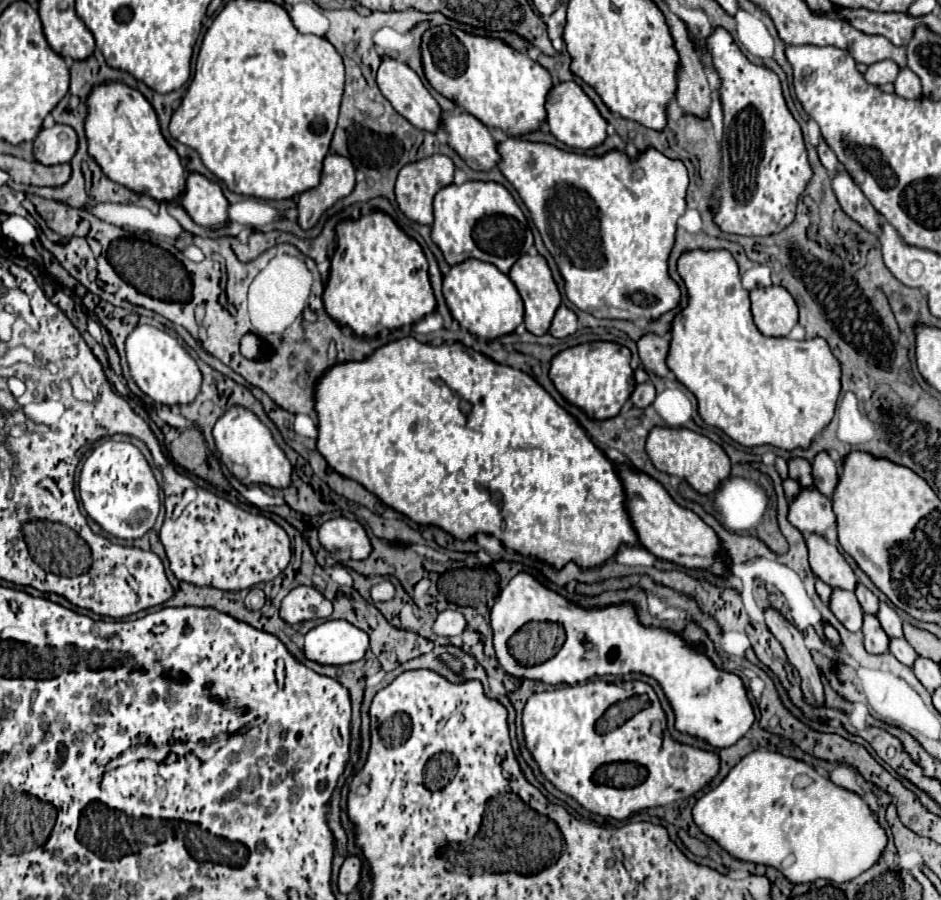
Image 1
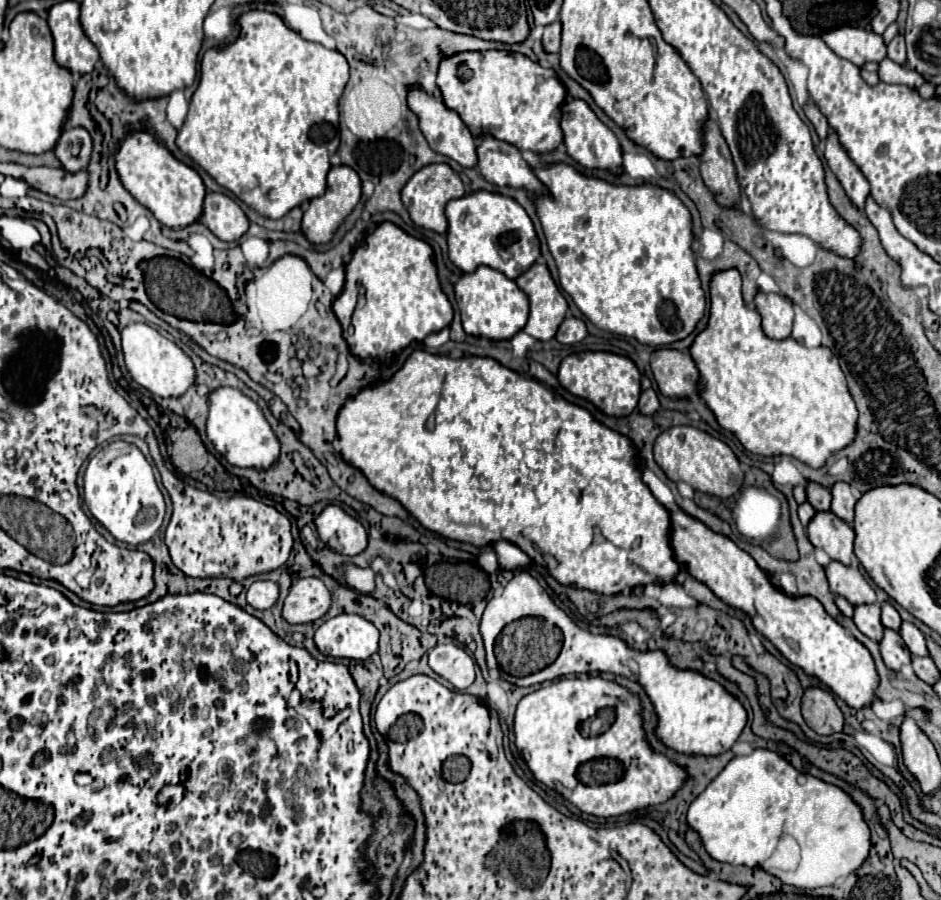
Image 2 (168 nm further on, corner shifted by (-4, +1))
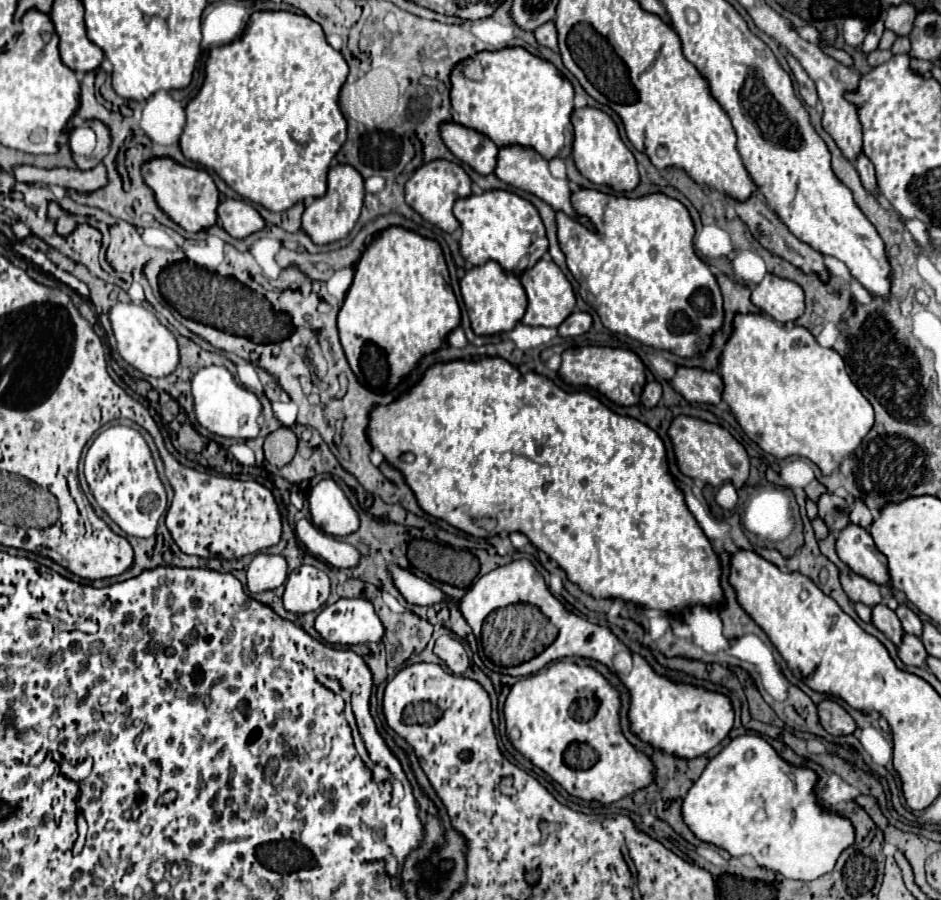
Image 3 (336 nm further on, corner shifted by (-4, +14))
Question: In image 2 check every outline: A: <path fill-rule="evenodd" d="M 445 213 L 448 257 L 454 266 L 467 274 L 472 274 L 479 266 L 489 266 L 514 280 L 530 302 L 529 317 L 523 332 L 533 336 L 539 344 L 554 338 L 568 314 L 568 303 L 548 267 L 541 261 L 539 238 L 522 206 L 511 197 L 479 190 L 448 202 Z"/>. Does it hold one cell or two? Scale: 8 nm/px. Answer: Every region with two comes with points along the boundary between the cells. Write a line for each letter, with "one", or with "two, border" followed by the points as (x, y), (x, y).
A: two, border (540, 260), (538, 259), (533, 263), (514, 281)

